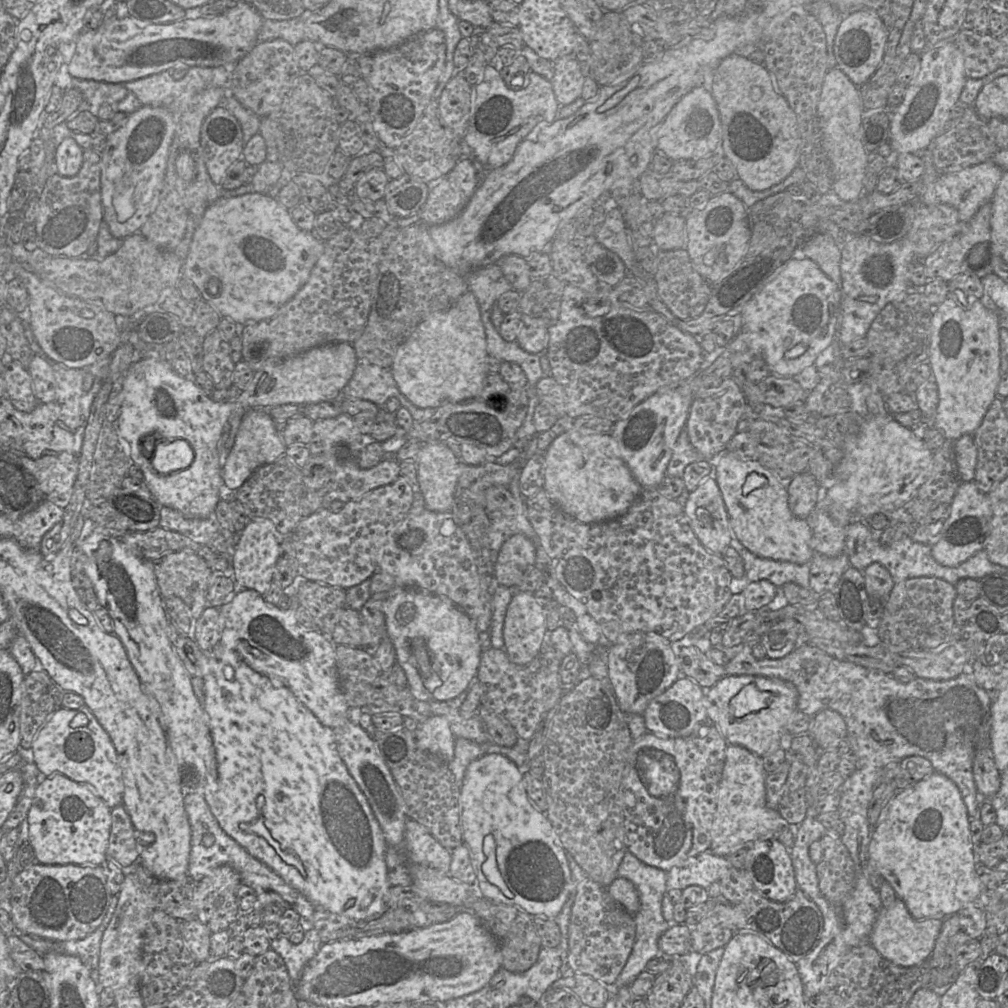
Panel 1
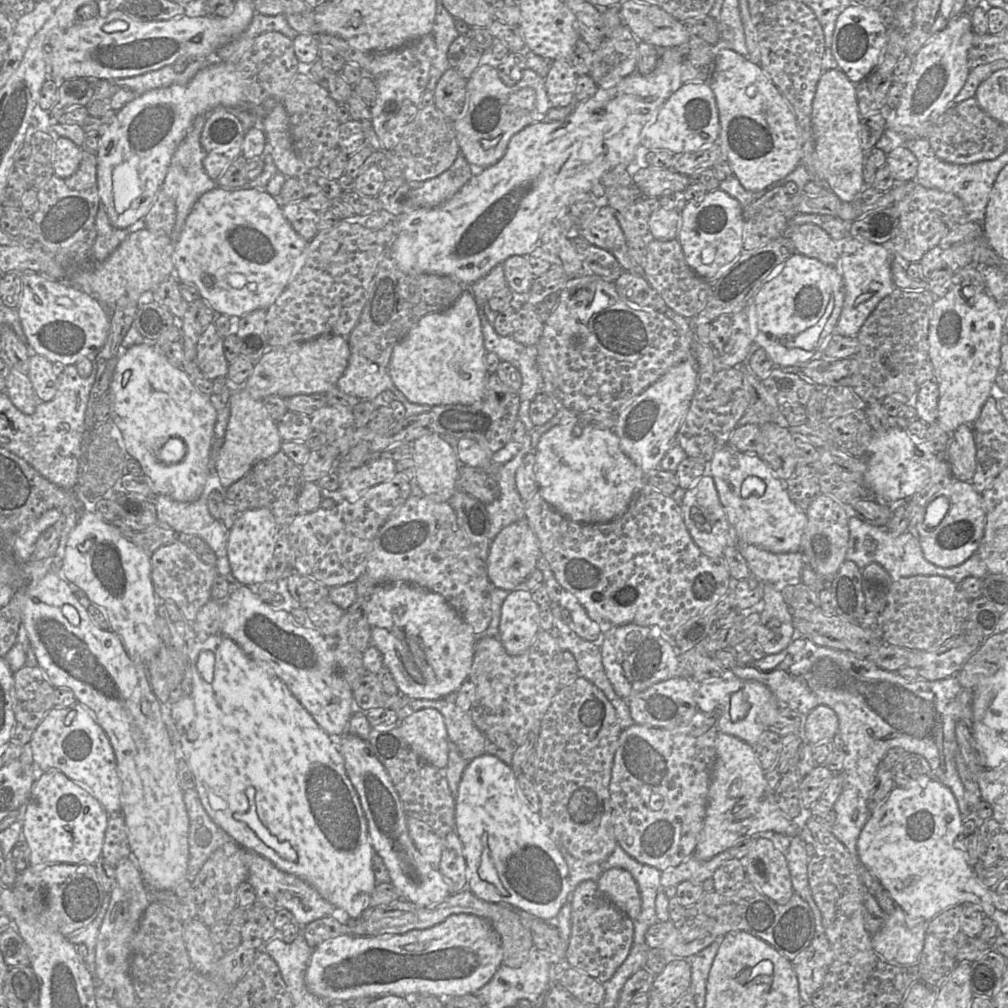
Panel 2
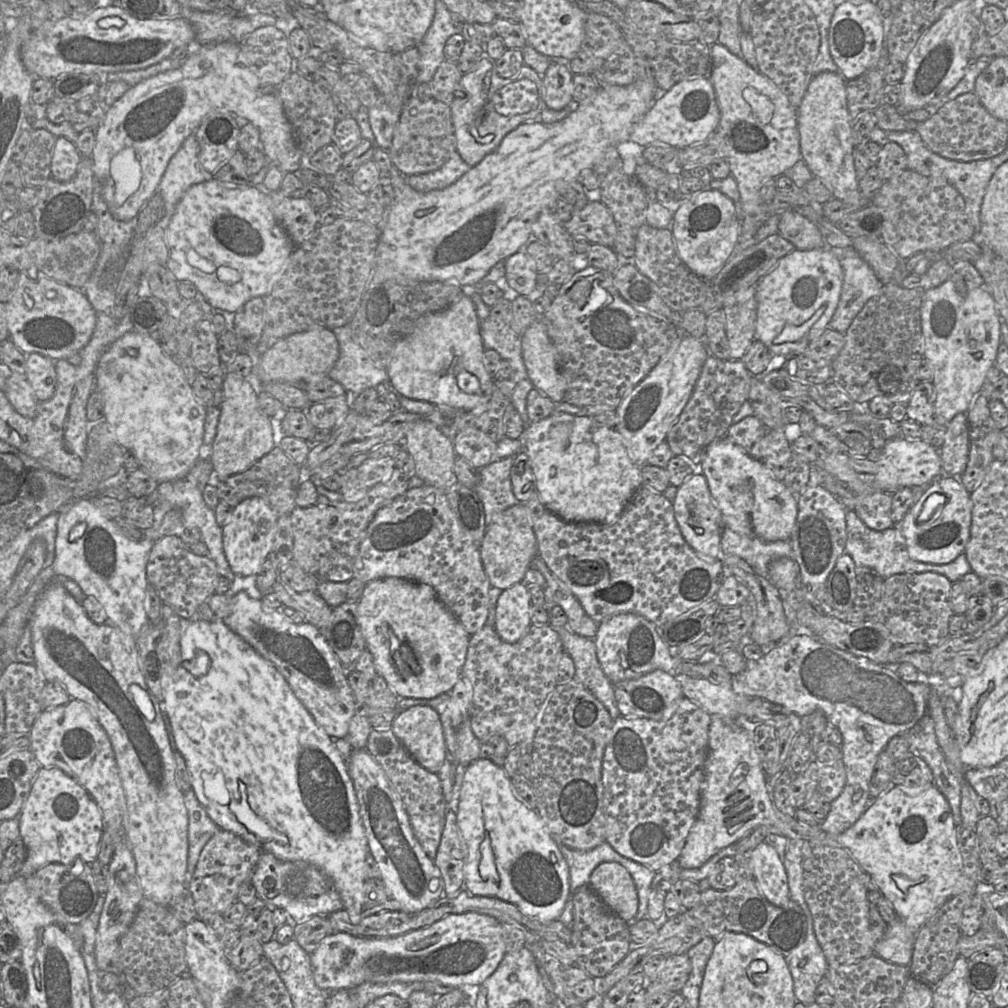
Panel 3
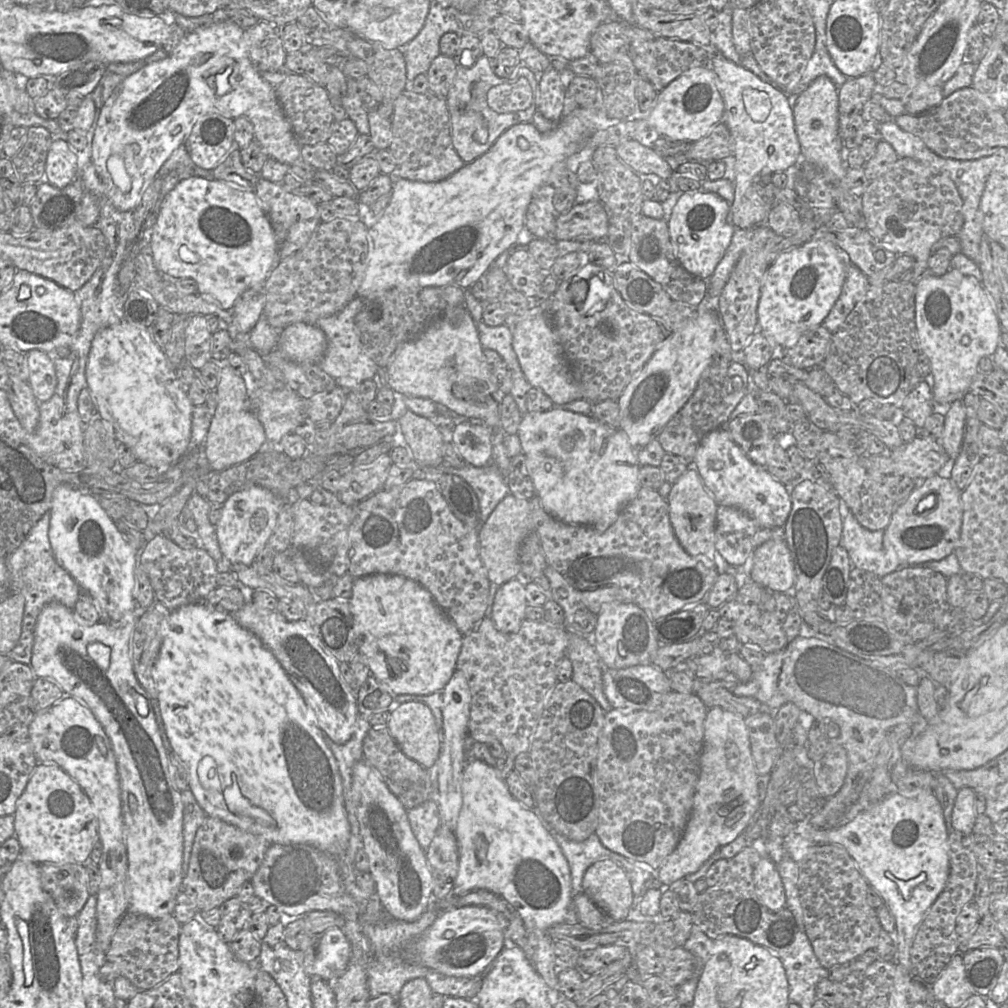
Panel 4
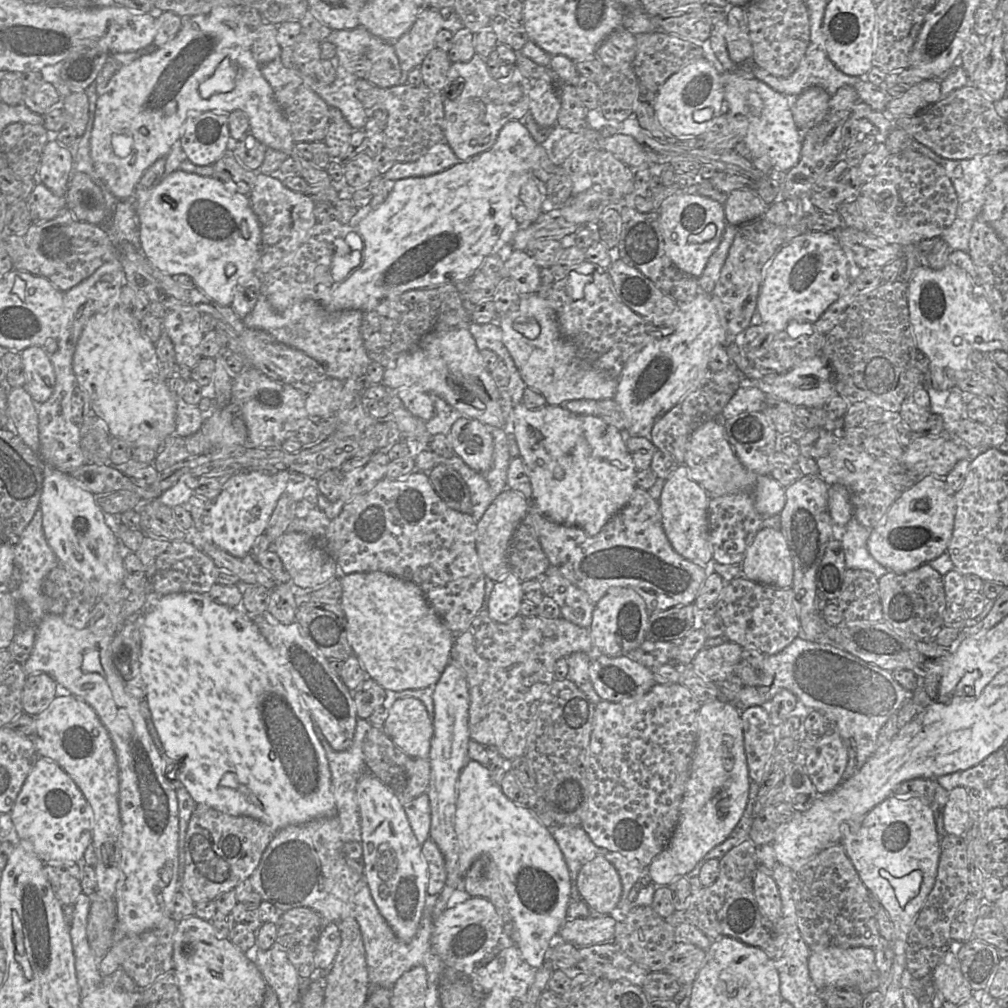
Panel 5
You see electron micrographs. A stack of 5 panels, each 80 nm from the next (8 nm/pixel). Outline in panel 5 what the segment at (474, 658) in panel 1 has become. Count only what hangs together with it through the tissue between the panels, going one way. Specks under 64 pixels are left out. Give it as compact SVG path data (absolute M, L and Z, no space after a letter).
M381 571L351 573L339 578L348 642L367 678L392 691L435 686L451 660L455 637L419 586Z

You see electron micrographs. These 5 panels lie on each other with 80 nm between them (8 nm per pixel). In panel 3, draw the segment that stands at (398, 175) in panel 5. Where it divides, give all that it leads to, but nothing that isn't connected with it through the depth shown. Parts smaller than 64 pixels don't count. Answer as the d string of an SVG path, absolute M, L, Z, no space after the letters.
M457 151L439 169L423 174L405 176L406 182L418 192L440 190L455 183L471 167Z

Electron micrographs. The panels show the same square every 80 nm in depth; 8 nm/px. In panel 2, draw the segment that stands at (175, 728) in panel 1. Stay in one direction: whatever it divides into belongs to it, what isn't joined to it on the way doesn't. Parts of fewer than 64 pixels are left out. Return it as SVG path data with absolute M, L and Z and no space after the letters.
M83 510L69 533L58 569L67 582L80 587L91 603L105 612L110 630L119 637L127 654L144 664L164 645L156 631L159 598L151 580L150 556L151 554L121 536L113 526L96 514Z

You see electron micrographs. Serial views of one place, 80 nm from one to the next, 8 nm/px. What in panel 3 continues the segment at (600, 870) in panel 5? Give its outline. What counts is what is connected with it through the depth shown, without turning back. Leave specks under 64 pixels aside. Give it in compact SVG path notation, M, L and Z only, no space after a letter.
M602 862L591 873L589 886L621 919L631 922L638 910L638 895L629 872L617 862Z

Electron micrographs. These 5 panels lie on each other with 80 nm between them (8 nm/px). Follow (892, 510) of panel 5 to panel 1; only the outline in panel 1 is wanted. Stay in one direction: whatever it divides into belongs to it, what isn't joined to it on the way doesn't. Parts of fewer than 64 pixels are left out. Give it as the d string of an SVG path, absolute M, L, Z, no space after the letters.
M961 482L944 515L939 539L931 546L934 559L944 566L955 567L978 551L984 550L990 531L991 507L986 494L974 482Z

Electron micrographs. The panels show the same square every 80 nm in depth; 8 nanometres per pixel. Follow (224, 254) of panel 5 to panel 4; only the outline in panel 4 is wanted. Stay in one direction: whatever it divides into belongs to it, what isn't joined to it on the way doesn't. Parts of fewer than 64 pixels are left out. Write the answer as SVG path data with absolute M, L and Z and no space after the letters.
M198 176L179 180L164 197L151 232L149 247L154 264L161 273L176 279L193 279L201 296L215 298L226 311L233 310L236 301L246 290L264 285L280 261L275 233L255 192Z

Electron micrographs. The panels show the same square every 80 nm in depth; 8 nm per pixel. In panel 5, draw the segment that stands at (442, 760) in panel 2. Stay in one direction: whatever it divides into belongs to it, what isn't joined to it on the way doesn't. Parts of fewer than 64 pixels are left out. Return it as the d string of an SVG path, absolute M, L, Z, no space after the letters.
M415 698L397 699L388 709L382 729L411 758L428 759L434 729L421 701Z

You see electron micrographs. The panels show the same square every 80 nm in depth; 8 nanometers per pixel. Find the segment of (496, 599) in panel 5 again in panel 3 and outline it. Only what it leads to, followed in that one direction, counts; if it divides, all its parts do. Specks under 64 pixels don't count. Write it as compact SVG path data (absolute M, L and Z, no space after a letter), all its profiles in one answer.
M524 582L502 590L496 607L495 630L507 643L516 643L528 632L532 609L531 596Z

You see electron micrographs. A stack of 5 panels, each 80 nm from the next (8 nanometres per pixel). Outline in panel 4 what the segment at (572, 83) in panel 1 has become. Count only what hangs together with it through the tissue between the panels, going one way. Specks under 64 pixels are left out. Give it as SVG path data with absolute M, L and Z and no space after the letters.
M550 66L543 73L536 74L539 89L539 111L545 118L550 120L561 120L565 87L562 84L559 71Z

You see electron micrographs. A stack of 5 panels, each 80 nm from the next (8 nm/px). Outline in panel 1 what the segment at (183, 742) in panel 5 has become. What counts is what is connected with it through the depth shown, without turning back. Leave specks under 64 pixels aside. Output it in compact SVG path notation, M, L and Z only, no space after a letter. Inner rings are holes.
M221 643L212 651L204 653L201 678L204 682L205 693L203 709L207 715L217 761L217 778L216 780L204 780L202 795L223 831L253 857L267 865L286 883L323 910L356 921L370 921L382 916L388 909L385 903L385 893L391 886L385 861L388 845L365 795L339 756L334 730L324 726L287 687L256 672L235 651L225 649ZM226 665L230 665L234 669L232 680L225 678L224 667Z

